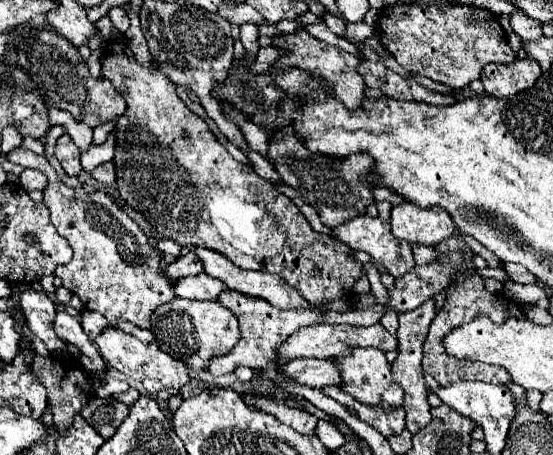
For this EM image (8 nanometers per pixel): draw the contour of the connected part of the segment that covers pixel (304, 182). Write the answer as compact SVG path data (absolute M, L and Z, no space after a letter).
M281 128L281 132L271 132L269 136L269 160L281 176L281 182L313 206L327 228L335 228L347 220L367 214L367 206L375 204L371 190L377 186L377 174L373 168L373 158L365 152L347 158L313 154L305 148L305 140L297 140L297 132Z

